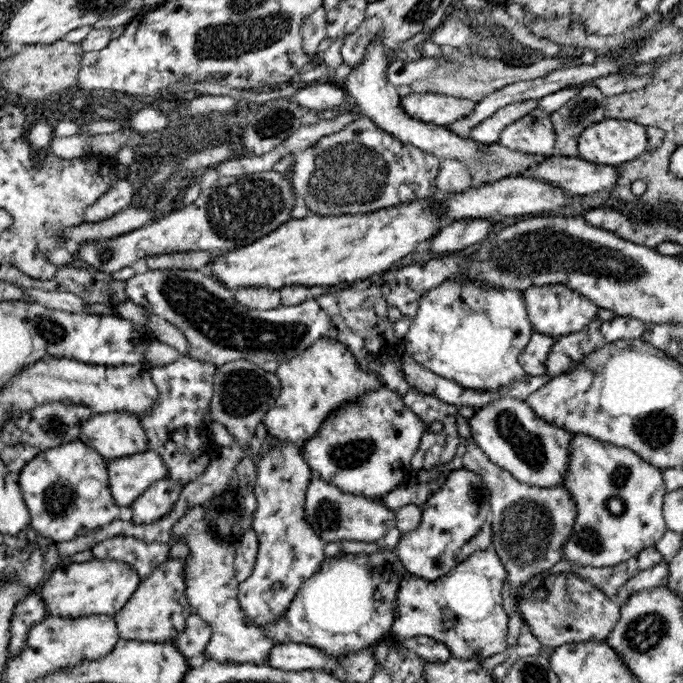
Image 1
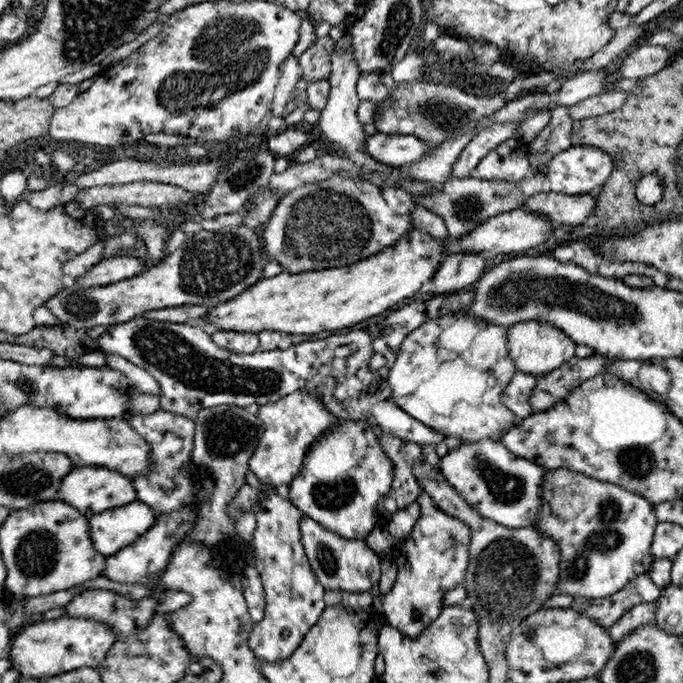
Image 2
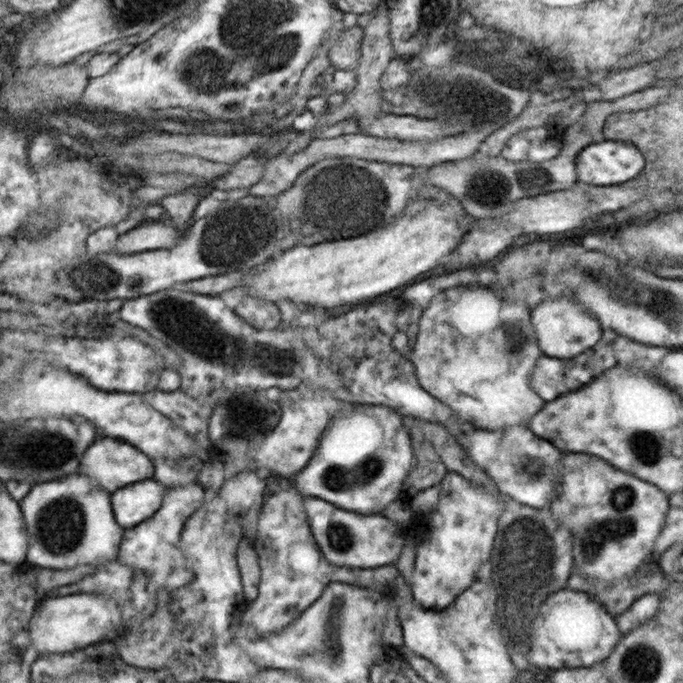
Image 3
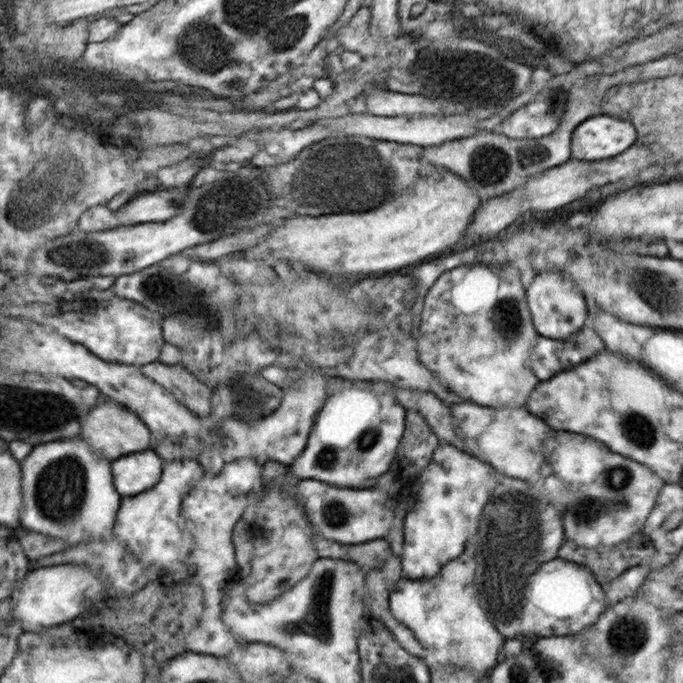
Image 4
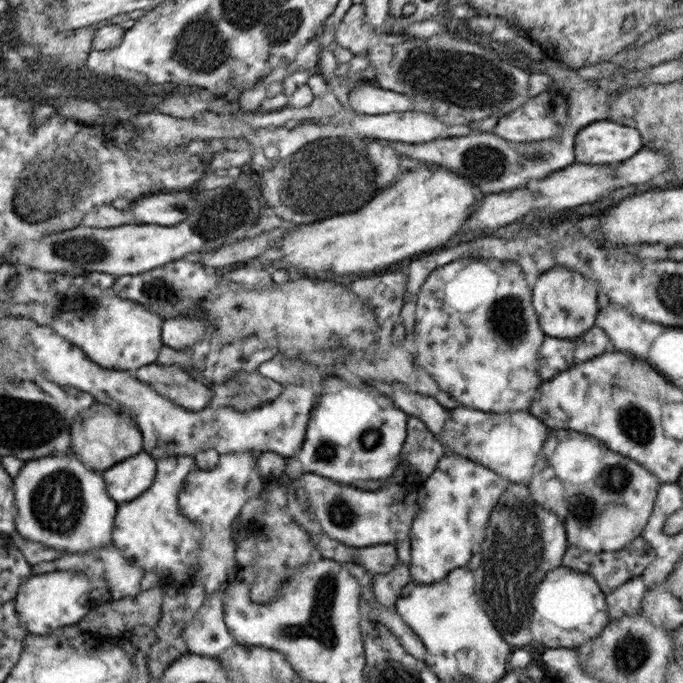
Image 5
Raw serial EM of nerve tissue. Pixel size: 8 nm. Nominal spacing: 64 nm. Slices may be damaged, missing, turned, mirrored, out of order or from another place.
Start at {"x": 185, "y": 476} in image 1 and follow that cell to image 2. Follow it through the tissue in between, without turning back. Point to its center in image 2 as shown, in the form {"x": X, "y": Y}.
{"x": 169, "y": 436}

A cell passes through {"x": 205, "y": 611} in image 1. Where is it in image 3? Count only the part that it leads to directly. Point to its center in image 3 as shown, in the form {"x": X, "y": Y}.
{"x": 210, "y": 537}

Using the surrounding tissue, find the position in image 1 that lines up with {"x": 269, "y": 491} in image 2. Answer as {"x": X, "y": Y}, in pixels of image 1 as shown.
{"x": 276, "y": 451}

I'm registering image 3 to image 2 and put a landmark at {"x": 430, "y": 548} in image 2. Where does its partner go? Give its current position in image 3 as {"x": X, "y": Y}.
{"x": 458, "y": 523}

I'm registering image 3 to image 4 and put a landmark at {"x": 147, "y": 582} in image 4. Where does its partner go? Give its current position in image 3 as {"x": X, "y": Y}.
{"x": 155, "y": 609}

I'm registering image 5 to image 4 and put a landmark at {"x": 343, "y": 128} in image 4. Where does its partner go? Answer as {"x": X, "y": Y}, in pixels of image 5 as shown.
{"x": 335, "y": 127}

